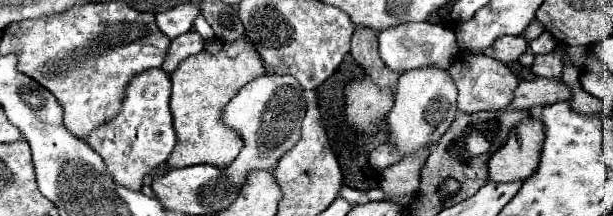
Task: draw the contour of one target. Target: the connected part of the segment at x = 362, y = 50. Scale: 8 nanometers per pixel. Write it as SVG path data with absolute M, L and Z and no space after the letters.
M357 27L351 37L351 51L353 59L371 75L371 79L387 89L397 87L399 73L391 73L387 65L383 65L383 59L379 57L379 43L375 41L375 31L369 27Z

